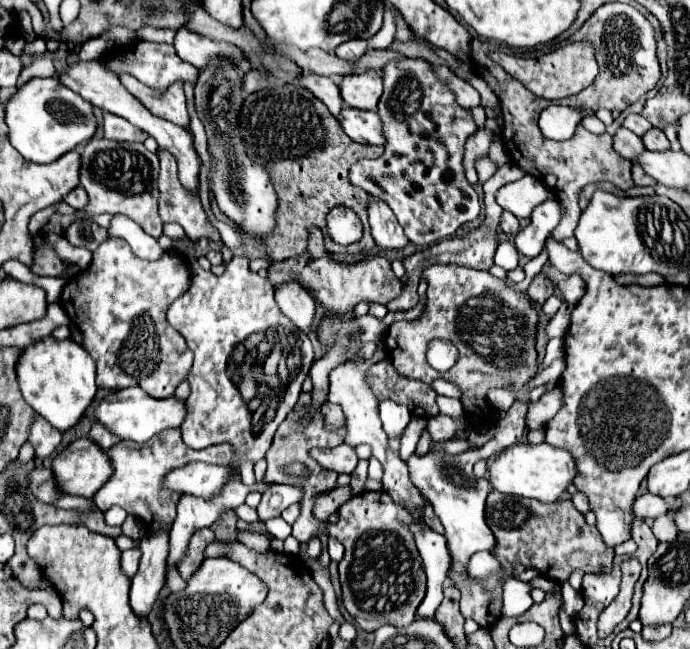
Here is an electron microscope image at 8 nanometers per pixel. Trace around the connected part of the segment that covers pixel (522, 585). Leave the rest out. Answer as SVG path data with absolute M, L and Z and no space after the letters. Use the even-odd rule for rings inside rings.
M501 579L503 581L503 617L515 617L525 613L533 605L533 585L519 579Z

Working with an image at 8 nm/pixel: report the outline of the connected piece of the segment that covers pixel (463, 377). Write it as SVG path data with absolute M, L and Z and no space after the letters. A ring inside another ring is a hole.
M431 265L423 271L423 277L429 281L429 303L427 311L417 321L397 321L389 327L385 347L393 359L395 369L405 375L409 373L411 379L437 379L443 377L451 383L455 383L461 391L461 401L465 407L465 413L481 413L483 419L487 419L487 413L491 411L485 395L491 389L497 387L509 387L515 393L515 401L525 401L529 397L529 389L525 389L525 383L537 375L537 351L535 351L535 335L537 335L537 323L539 323L539 311L533 307L533 303L527 299L525 293L515 291L513 287L505 285L505 281L493 277L489 271L469 269L461 265ZM431 339L449 339L459 349L459 361L455 367L451 367L445 373L435 371L431 365L425 363L425 347Z

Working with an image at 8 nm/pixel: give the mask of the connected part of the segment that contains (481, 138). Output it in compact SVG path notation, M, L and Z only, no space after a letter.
M479 129L471 139L469 139L469 147L465 151L465 174L471 185L478 182L478 174L475 169L475 161L479 157L485 157L489 153L489 143L499 137L497 133L493 133L491 129Z

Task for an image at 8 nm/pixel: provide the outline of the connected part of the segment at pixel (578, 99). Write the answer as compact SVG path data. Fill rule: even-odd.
M605 3L601 5L589 21L571 37L571 41L589 41L595 45L599 75L593 85L581 91L579 95L561 99L561 105L591 109L609 109L609 111L625 111L631 103L635 103L643 93L651 91L659 77L659 59L657 59L657 39L653 25L631 5L627 3Z

